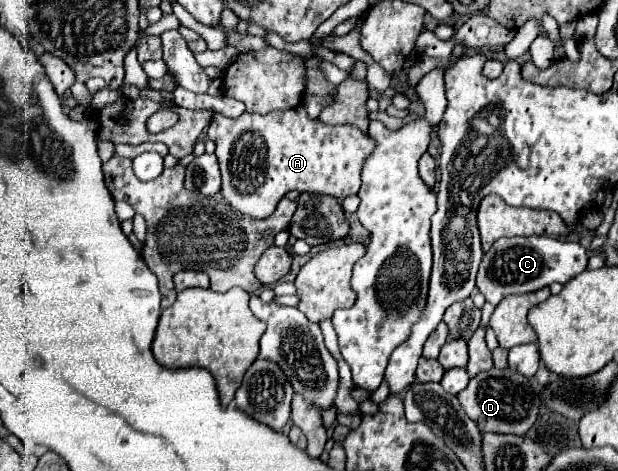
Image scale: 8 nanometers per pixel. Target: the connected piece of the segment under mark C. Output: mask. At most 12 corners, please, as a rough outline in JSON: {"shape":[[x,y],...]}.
{"shape":[[551,236],[503,238],[477,288],[491,304],[587,268],[587,250]]}

